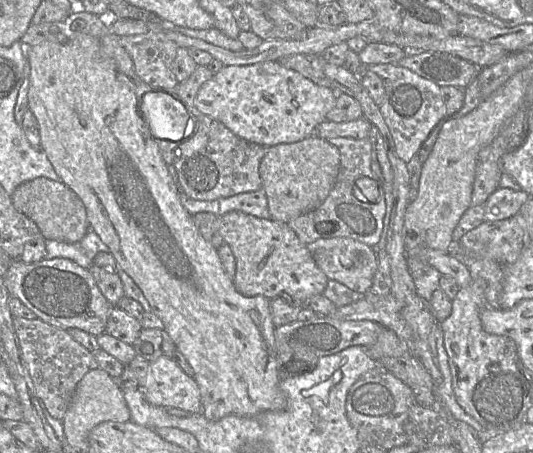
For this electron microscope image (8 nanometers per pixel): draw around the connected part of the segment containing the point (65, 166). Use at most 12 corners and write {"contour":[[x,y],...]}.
{"contour":[[99,39],[27,47],[61,182],[210,421],[285,408],[264,296],[181,204]]}

